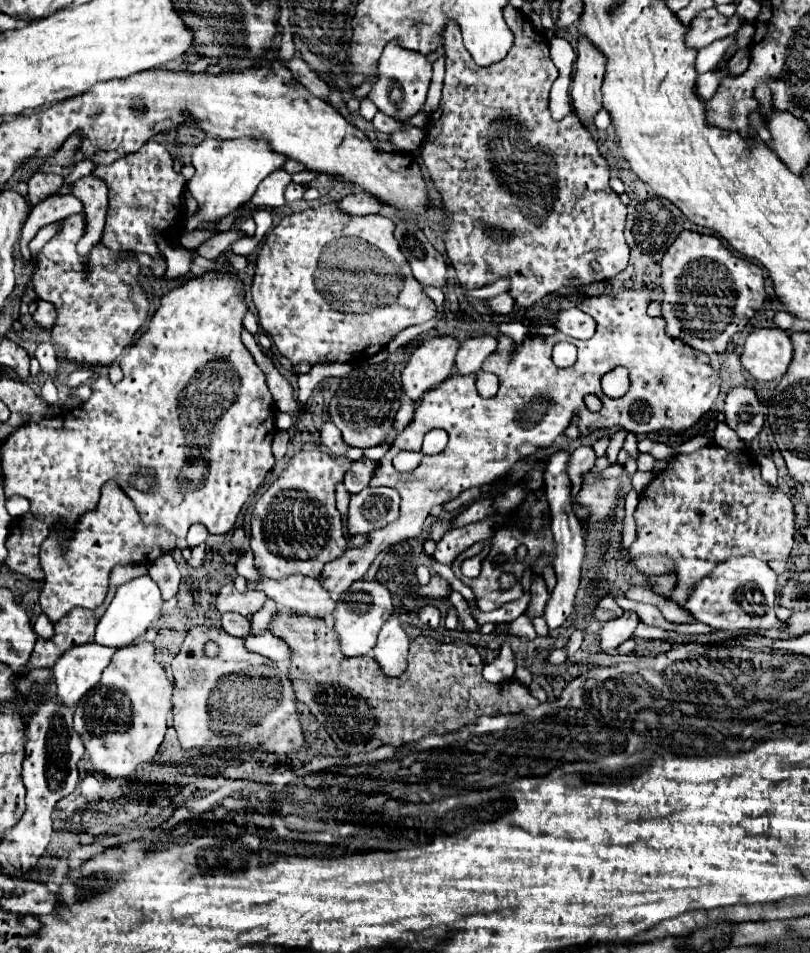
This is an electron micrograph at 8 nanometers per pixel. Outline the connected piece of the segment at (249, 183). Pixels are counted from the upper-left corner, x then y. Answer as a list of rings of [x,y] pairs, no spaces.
[[[239,137],[231,141],[221,139],[205,139],[199,147],[193,149],[193,167],[195,175],[189,179],[187,189],[191,197],[199,203],[199,211],[183,221],[183,231],[195,231],[197,225],[205,221],[215,221],[235,211],[239,205],[247,203],[257,185],[277,169],[283,169],[287,157],[273,151],[265,139]]]

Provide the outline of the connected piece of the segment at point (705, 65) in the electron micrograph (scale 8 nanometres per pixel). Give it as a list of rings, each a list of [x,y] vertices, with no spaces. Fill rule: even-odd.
[[[725,37],[725,39],[719,39],[717,43],[709,45],[709,47],[703,47],[699,53],[697,53],[697,73],[705,73],[705,71],[713,71],[717,67],[717,63],[721,61],[721,55],[725,55],[729,43],[733,43],[733,37]]]

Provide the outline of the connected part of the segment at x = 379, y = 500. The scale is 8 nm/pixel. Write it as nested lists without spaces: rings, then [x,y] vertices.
[[[365,487],[357,495],[351,495],[349,501],[349,513],[347,513],[347,533],[349,537],[355,535],[365,535],[365,531],[373,529],[383,529],[391,521],[397,519],[399,515],[399,495],[391,487]]]

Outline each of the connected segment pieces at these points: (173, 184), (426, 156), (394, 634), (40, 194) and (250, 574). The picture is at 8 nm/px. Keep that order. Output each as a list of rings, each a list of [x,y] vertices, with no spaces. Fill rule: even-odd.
[[[147,141],[139,151],[111,163],[111,165],[95,165],[93,175],[107,183],[109,187],[109,209],[107,209],[107,223],[101,243],[111,251],[135,251],[147,253],[153,257],[149,265],[155,277],[163,277],[167,263],[163,253],[159,251],[157,237],[179,235],[181,227],[177,227],[183,219],[183,191],[187,179],[181,173],[173,171],[173,159],[167,149],[157,141]]]
[[[511,5],[505,7],[503,15],[507,21],[507,27],[515,35],[515,41],[513,41],[509,55],[493,67],[475,67],[473,57],[469,55],[469,51],[465,51],[465,47],[461,43],[459,27],[453,27],[453,23],[449,23],[449,27],[445,29],[443,51],[445,51],[445,65],[447,67],[445,67],[445,79],[443,79],[443,99],[441,99],[441,107],[435,113],[431,113],[431,117],[429,117],[429,131],[427,131],[429,135],[421,147],[421,159],[423,159],[425,167],[429,169],[431,181],[435,183],[439,197],[441,197],[441,209],[445,211],[445,221],[447,221],[445,223],[447,229],[443,233],[443,243],[447,249],[449,263],[457,271],[457,277],[455,277],[457,283],[461,287],[469,289],[469,287],[483,287],[483,285],[493,283],[501,277],[507,277],[511,281],[509,295],[513,297],[515,307],[527,309],[535,301],[543,299],[545,295],[557,293],[561,287],[583,287],[583,285],[589,285],[595,281],[607,281],[627,267],[629,247],[627,247],[625,235],[623,235],[627,207],[621,203],[619,195],[609,187],[609,163],[601,157],[597,143],[593,141],[591,133],[581,125],[581,121],[575,117],[575,113],[569,113],[569,121],[555,121],[551,117],[549,91],[551,91],[551,85],[559,73],[557,73],[557,67],[553,65],[553,61],[549,57],[547,37],[541,35],[539,31],[535,31],[533,25],[529,23],[529,19],[521,11],[513,9]],[[503,233],[509,237],[509,241],[503,241]]]
[[[391,615],[385,627],[379,631],[377,645],[373,647],[373,659],[379,663],[387,677],[399,677],[407,669],[409,637],[397,615]]]
[[[35,173],[29,179],[29,201],[31,205],[37,205],[46,197],[56,194],[63,185],[63,179],[53,173]]]
[[[251,549],[241,551],[241,555],[235,561],[235,571],[241,577],[245,577],[245,579],[259,579],[259,571],[253,565],[253,553],[251,553]]]

